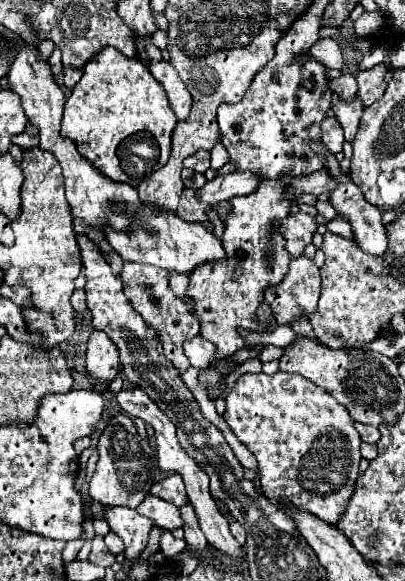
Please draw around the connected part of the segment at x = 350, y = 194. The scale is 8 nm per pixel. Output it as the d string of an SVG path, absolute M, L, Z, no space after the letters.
M313 141L311 147L313 147L317 153L323 153L323 155L325 155L325 159L327 159L327 161L325 161L325 167L329 169L329 173L333 173L333 175L339 179L339 187L331 193L329 201L333 203L333 207L337 209L339 215L343 215L343 217L349 219L349 223L351 223L351 227L353 227L353 235L355 235L355 239L359 241L361 249L367 251L367 253L373 253L373 255L381 255L381 253L387 249L387 237L385 237L385 227L383 227L379 209L373 207L373 205L369 205L369 201L365 201L361 189L357 189L357 185L355 185L347 175L343 175L341 167L339 167L339 163L337 163L337 159L335 159L335 155L331 155L331 153L329 153L321 143L317 143L317 141Z

